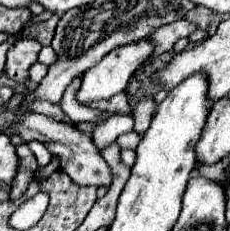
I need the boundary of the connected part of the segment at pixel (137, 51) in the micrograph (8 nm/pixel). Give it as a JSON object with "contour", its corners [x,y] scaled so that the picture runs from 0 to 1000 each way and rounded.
{"contour":[[[639,169],[483,221],[457,238],[457,255],[439,255],[439,273],[422,273],[422,290],[370,307],[352,377],[326,403],[335,437],[352,455],[387,455],[526,403],[552,377],[578,307],[596,307],[657,229],[665,195]]]}

